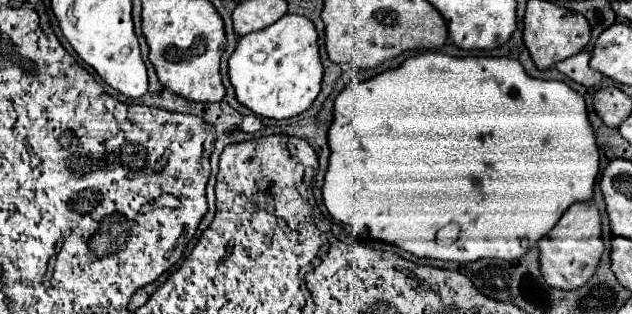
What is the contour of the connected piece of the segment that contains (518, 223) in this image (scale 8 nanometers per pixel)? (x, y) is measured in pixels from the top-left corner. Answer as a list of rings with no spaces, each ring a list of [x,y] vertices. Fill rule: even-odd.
[[[424,52],[408,56],[398,68],[386,70],[370,80],[358,82],[352,80],[334,100],[334,122],[328,130],[328,168],[322,184],[322,198],[330,216],[338,222],[344,222],[354,228],[354,224],[366,228],[368,238],[400,246],[416,256],[434,258],[434,260],[452,260],[452,262],[476,262],[480,258],[500,258],[500,260],[518,260],[526,254],[538,240],[558,222],[562,212],[582,200],[590,200],[594,194],[594,180],[600,170],[598,148],[594,130],[588,122],[588,112],[584,98],[574,92],[568,84],[560,80],[538,80],[526,74],[522,64],[514,58],[488,58],[488,56],[468,56],[454,58],[438,52]],[[446,224],[458,224],[460,236],[454,244],[442,246],[436,242],[436,234]]]

